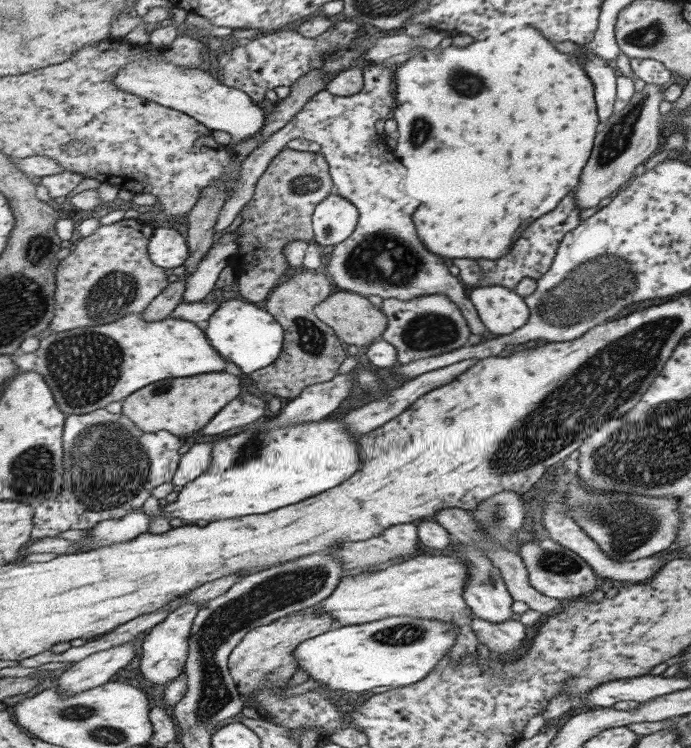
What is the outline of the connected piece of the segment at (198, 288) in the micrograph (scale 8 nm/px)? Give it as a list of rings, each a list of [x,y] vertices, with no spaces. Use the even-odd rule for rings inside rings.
[[[229,232],[217,239],[209,254],[200,262],[195,274],[186,278],[188,285],[184,301],[197,302],[207,298],[207,294],[215,290],[219,274],[227,264],[231,265],[229,260],[238,250],[237,232]]]

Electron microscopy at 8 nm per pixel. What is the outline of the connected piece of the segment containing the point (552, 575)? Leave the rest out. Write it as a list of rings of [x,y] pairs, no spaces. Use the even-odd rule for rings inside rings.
[[[549,536],[540,541],[531,539],[520,550],[520,555],[530,572],[532,586],[546,596],[563,599],[565,601],[588,596],[595,592],[597,573],[580,554],[564,547]]]

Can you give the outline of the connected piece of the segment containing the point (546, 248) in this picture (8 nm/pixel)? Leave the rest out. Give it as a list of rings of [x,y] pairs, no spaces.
[[[569,194],[562,200],[557,209],[529,225],[529,228],[523,232],[523,236],[519,238],[519,241],[505,257],[501,257],[499,260],[477,260],[482,270],[480,286],[505,286],[515,290],[516,285],[524,278],[534,278],[538,281],[545,273],[550,271],[566,235],[576,230],[584,221],[581,219],[581,210],[576,194]]]

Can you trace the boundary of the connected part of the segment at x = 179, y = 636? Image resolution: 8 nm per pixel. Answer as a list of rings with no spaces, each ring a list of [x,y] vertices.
[[[185,604],[179,610],[170,612],[164,622],[153,627],[143,638],[143,655],[140,661],[143,676],[151,680],[153,684],[168,685],[184,673],[186,662],[190,654],[190,636],[195,618],[199,613],[200,606]]]

